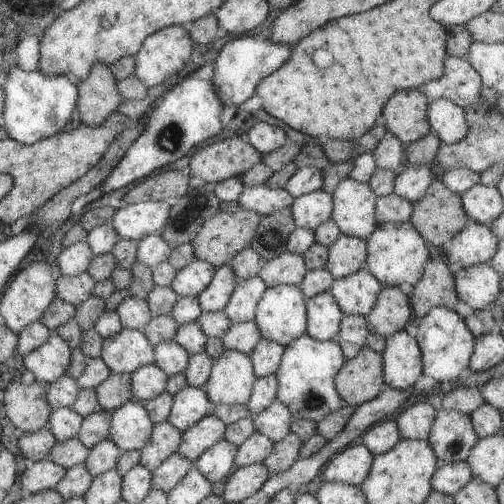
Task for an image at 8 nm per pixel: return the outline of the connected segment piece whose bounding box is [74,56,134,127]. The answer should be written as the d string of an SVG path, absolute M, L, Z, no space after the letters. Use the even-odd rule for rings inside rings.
M132 56L121 57L109 66L93 63L87 76L76 83L77 98L74 107L81 123L90 127L97 126L117 110L123 101L115 88L116 81L131 75L133 67Z

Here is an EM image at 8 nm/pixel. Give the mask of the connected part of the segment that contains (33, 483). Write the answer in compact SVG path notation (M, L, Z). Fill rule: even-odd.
M48 460L35 461L19 476L21 491L28 496L42 490L51 490L63 478L65 471L65 468Z

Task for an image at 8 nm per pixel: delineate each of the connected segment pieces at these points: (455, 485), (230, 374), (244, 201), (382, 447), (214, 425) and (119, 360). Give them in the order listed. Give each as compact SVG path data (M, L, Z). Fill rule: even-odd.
M455 461L438 466L431 477L433 491L441 492L453 498L464 484L472 479L472 474L466 461Z
M224 349L213 361L202 390L211 405L244 405L255 379L249 355Z
M260 184L245 188L236 201L239 209L267 216L281 208L289 208L293 199L285 192L285 189L270 189L264 184Z
M380 420L366 428L354 442L360 443L375 456L393 448L399 442L399 439L396 422Z
M212 414L203 416L181 433L181 442L176 453L194 463L197 456L201 456L212 444L223 439L225 427L226 425Z
M121 327L119 332L103 339L100 357L111 373L132 373L140 366L154 364L154 346L149 344L141 331Z

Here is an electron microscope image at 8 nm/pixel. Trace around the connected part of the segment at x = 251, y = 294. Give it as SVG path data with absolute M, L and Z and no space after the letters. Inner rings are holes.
M258 274L247 280L238 281L227 304L222 308L223 314L232 323L252 320L257 301L265 289Z

